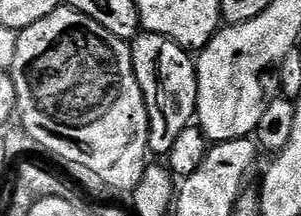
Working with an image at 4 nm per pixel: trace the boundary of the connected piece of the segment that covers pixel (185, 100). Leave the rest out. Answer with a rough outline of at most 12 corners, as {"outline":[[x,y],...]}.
{"outline":[[139,33],[130,46],[150,121],[169,155],[198,113],[198,68],[182,47]]}

